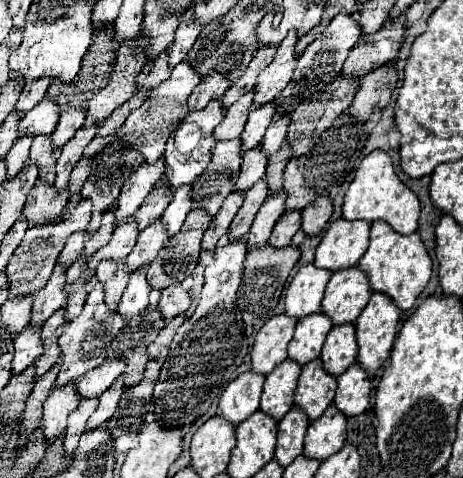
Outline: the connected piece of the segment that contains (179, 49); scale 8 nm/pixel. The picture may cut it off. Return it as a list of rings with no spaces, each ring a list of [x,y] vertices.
[[[192,19],[192,21],[186,21],[186,23],[182,23],[182,25],[178,27],[178,33],[176,33],[174,45],[170,47],[170,61],[168,61],[170,67],[176,67],[180,61],[186,59],[190,47],[194,45],[196,37],[200,35],[202,27],[204,27],[204,23],[194,21],[194,19]]]

